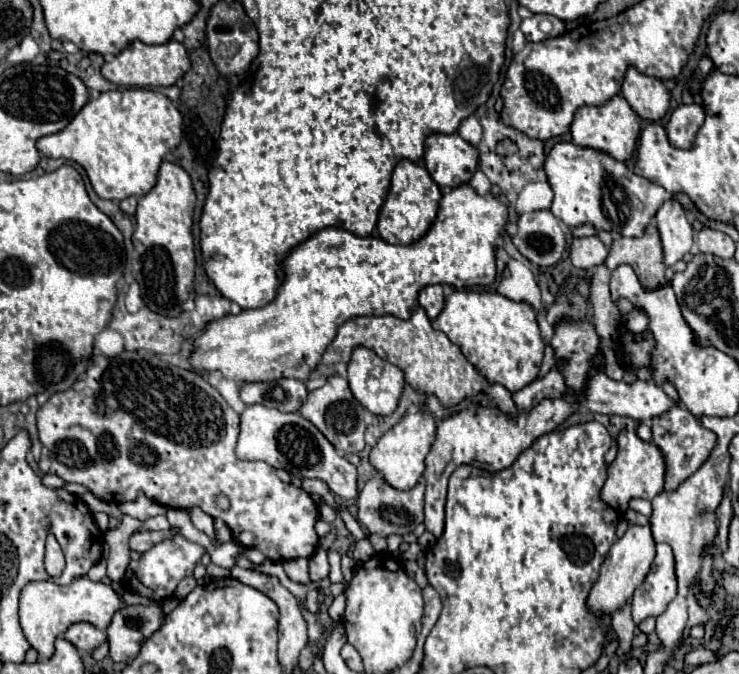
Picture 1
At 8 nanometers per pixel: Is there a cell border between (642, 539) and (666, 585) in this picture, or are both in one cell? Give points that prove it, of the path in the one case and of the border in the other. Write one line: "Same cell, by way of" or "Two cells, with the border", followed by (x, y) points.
Two cells, with the border (631, 600), (637, 587), (645, 580), (649, 569), (651, 569), (656, 555), (656, 543)

